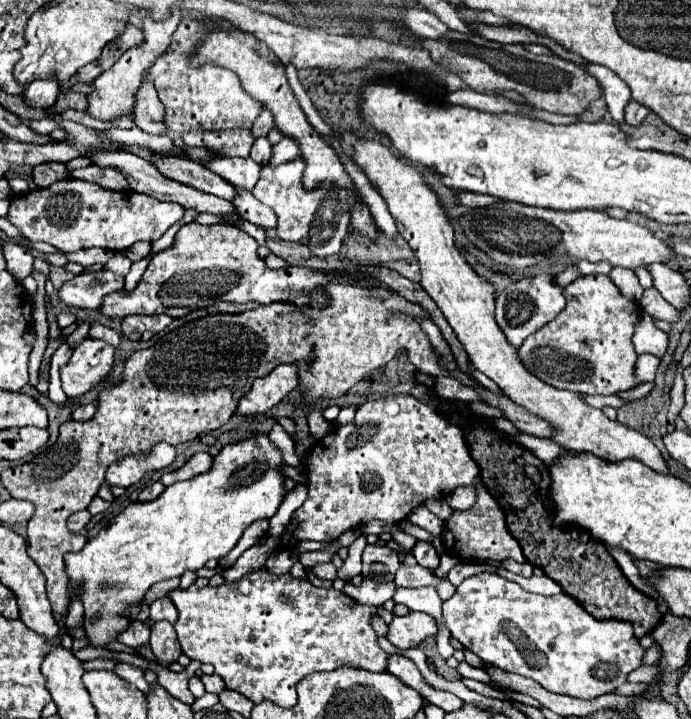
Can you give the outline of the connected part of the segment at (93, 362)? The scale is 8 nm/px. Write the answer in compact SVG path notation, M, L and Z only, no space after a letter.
M87 337L81 345L73 349L71 361L61 369L63 391L67 397L79 397L95 387L111 369L115 357L115 347Z

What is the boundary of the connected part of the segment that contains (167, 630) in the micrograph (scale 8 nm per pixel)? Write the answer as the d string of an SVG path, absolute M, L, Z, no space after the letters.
M165 621L153 623L149 645L159 667L169 667L171 663L175 663L183 655L181 645L177 643L175 627Z

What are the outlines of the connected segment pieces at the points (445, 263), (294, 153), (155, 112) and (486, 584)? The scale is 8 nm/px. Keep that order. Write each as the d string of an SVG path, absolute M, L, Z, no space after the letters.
M359 139L355 141L355 161L361 165L383 195L389 205L391 215L399 227L401 237L413 249L419 265L421 265L421 287L429 293L429 297L443 311L445 319L453 327L457 339L465 347L471 363L493 379L499 389L513 399L517 405L525 407L529 413L545 419L553 429L553 441L573 449L573 451L589 451L607 461L623 461L637 459L651 467L657 473L669 475L669 465L661 457L659 449L639 431L611 421L603 415L601 409L589 407L577 393L555 389L547 383L541 383L535 375L531 375L519 361L517 349L509 347L503 331L497 327L493 311L495 311L495 289L487 281L483 281L471 265L465 261L461 253L457 253L453 245L453 227L447 221L445 211L439 205L437 195L425 183L421 173L411 165L403 163L389 147L379 141Z
M283 137L275 147L273 147L273 155L269 159L269 165L271 167L277 167L277 165L283 165L283 163L289 163L293 159L299 157L299 147L293 139L287 139Z
M143 79L141 87L135 93L135 111L133 111L133 123L147 131L147 133L155 133L161 135L165 133L165 125L163 125L163 107L161 101L157 97L157 91L153 87L153 83L149 79Z
M479 573L465 579L457 587L455 595L443 601L443 619L451 635L485 663L493 663L499 669L529 677L553 693L581 699L593 699L597 695L611 693L615 687L625 683L627 675L641 665L641 657L645 653L633 635L633 627L627 623L599 621L565 593L551 597L529 593L521 585L495 573Z

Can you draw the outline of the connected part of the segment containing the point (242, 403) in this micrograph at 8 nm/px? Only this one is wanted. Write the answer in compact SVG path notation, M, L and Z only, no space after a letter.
M279 365L267 377L255 379L249 393L239 399L239 415L263 415L275 407L287 393L297 387L297 369L293 365Z

